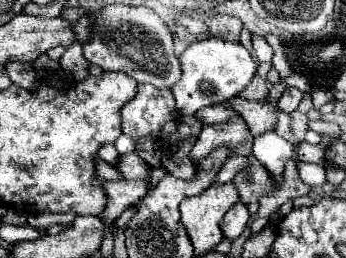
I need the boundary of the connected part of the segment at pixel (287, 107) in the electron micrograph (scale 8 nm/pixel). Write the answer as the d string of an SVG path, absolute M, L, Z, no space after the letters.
M285 89L283 91L283 95L281 95L281 99L279 99L279 103L277 103L277 107L283 111L283 113L293 113L295 109L297 109L297 105L299 105L299 101L301 101L301 91L299 89Z

